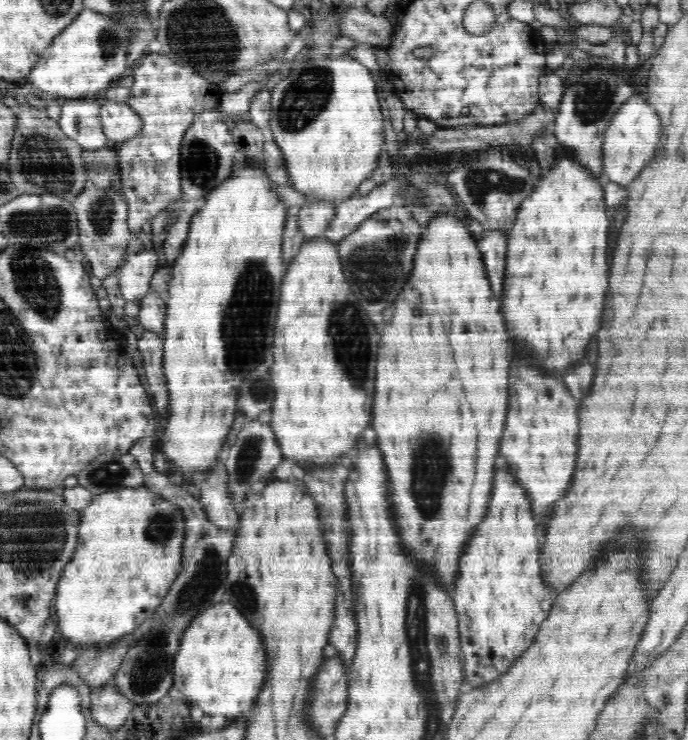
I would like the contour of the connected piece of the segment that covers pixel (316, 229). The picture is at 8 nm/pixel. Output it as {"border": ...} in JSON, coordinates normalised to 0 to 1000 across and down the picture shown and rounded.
{"border":[[[477,272],[449,273],[435,282],[433,307],[439,312],[443,323],[468,320],[471,314],[483,300],[488,284],[488,276]]]}

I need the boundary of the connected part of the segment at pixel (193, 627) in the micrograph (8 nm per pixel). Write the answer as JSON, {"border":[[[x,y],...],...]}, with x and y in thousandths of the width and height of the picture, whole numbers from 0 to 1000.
{"border":[[[334,814],[313,815],[282,834],[263,862],[253,891],[251,927],[267,941],[273,955],[289,954],[297,966],[352,969],[362,965],[375,946],[375,935],[387,919],[387,874],[363,839]]]}

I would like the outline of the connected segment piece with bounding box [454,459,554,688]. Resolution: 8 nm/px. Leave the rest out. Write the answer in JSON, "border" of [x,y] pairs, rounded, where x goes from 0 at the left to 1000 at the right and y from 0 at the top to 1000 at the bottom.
{"border":[[[727,620],[719,630],[717,668],[706,691],[706,705],[701,705],[695,716],[689,715],[689,727],[683,727],[677,751],[672,751],[672,776],[666,776],[666,786],[660,786],[674,916],[689,930],[706,927],[738,908],[751,889],[773,873],[779,855],[786,851],[788,841],[801,826],[805,800],[792,789],[791,776],[782,762],[785,749],[779,711],[782,705],[776,705],[770,678],[765,678],[765,666],[747,649],[747,641],[741,641],[735,624]]]}

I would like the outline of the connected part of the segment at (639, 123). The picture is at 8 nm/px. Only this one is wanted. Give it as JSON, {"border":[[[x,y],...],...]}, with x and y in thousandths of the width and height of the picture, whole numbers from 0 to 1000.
{"border":[[[927,130],[913,132],[888,159],[876,184],[875,238],[878,243],[887,243],[904,251],[919,246],[939,227],[939,219],[951,214],[951,203],[956,197],[959,181],[962,181],[962,168],[959,168],[959,159],[951,154],[948,143]]]}

